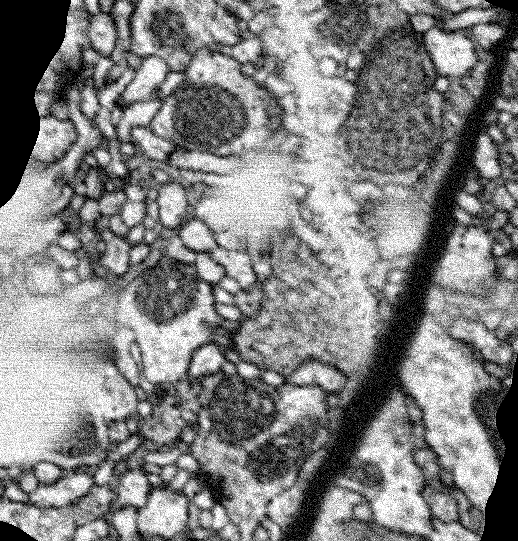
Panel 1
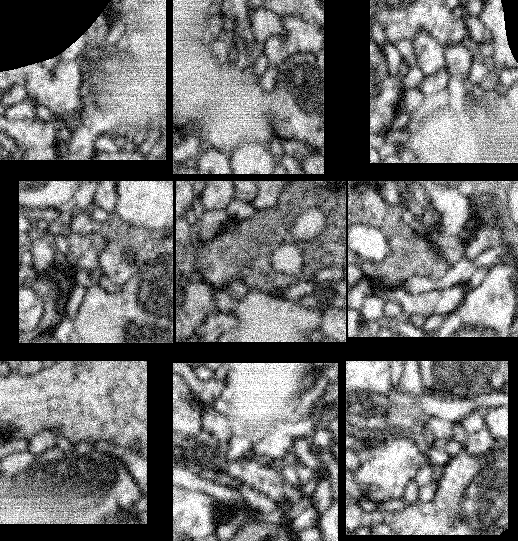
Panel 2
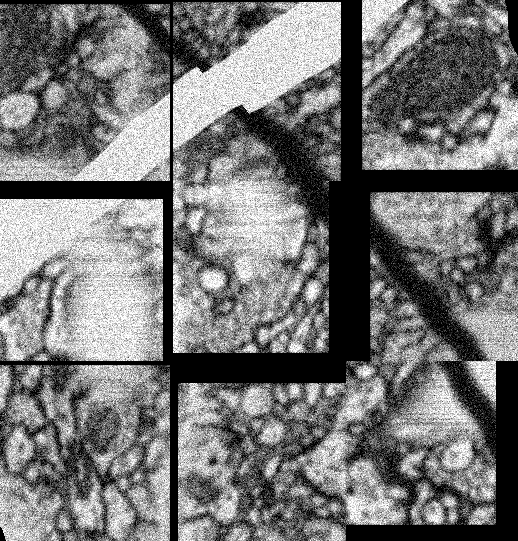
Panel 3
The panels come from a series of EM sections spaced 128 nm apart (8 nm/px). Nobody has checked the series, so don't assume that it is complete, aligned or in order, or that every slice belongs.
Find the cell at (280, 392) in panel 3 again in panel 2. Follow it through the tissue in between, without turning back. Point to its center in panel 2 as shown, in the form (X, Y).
(269, 185)

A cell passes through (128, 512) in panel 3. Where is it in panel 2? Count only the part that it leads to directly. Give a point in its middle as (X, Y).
(431, 59)

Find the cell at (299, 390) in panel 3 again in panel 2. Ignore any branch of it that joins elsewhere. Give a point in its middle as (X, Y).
(245, 187)

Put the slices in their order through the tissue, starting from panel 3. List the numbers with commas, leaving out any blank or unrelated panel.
3, 2, 1

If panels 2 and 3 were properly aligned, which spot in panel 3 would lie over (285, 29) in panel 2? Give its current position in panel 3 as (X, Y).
(204, 530)

